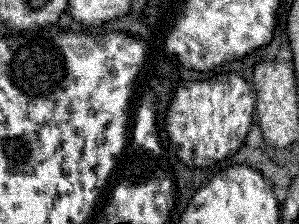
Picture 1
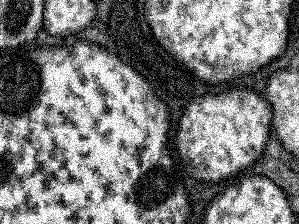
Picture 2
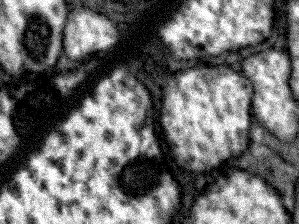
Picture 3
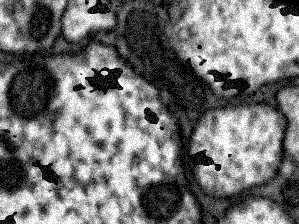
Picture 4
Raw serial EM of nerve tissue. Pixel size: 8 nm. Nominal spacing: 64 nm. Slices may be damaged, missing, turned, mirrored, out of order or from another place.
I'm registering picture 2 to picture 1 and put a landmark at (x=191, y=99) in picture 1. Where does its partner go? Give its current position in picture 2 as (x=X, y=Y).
(x=202, y=111)

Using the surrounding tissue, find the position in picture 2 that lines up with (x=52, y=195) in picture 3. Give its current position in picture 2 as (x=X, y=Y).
(x=68, y=213)

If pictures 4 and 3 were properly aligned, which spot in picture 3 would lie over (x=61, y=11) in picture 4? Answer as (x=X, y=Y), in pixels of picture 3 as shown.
(x=59, y=32)

